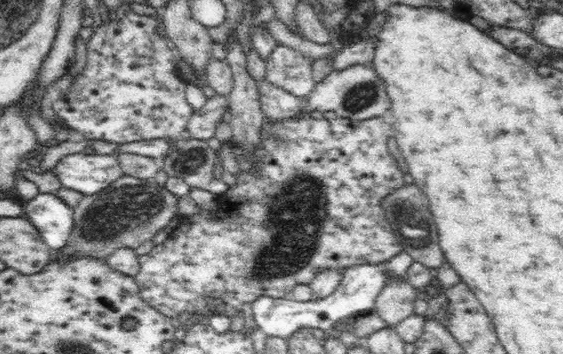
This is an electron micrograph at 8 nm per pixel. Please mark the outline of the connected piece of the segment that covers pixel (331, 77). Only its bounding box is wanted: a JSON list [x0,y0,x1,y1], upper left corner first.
[296,64,390,121]

